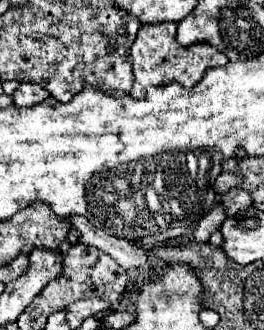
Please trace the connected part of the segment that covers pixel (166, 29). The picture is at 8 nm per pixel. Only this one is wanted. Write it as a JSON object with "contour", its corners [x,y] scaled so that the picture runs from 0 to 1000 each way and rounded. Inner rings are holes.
{"contour":[[[655,67],[534,79],[496,139],[496,170],[504,170],[504,206],[511,206],[511,255],[496,273],[504,297],[542,297],[557,261],[617,261],[648,248],[670,248],[693,267],[731,267],[739,255],[754,255],[754,242],[777,230],[792,206],[852,200],[867,188],[845,158],[822,158],[822,145],[784,139],[784,133],[731,133],[716,145],[678,139],[663,115]]]}

